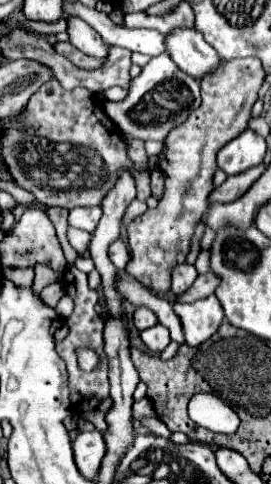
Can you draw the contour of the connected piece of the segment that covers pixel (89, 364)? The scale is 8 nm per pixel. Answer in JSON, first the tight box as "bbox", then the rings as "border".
{"bbox":[78,349,98,369],"border":[[[80,349],[78,363],[80,363],[80,369],[94,369],[98,365],[98,355],[92,349]]]}

